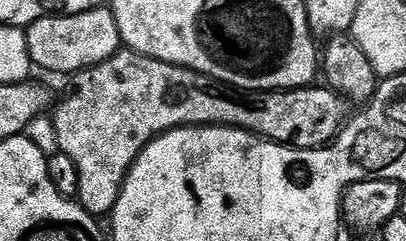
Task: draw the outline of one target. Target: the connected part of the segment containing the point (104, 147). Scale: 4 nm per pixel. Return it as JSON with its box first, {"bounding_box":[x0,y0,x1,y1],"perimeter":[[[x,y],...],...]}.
{"bounding_box":[54,51,347,215],"perimeter":[[[119,51],[104,63],[84,69],[73,78],[74,90],[54,117],[54,129],[58,132],[61,152],[77,164],[80,184],[77,196],[95,215],[113,214],[116,203],[126,185],[126,176],[138,161],[139,155],[163,133],[181,129],[187,125],[233,125],[236,129],[249,129],[284,145],[295,145],[297,149],[325,149],[347,128],[346,101],[337,88],[318,89],[238,89],[225,85],[195,69],[166,63],[160,59],[145,57],[142,53]]]}

